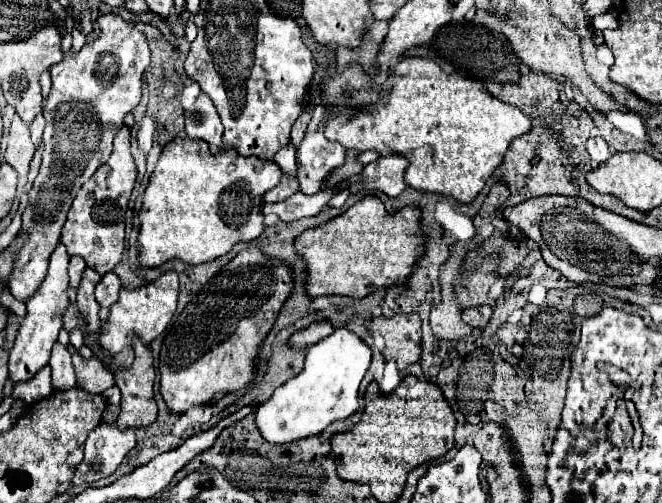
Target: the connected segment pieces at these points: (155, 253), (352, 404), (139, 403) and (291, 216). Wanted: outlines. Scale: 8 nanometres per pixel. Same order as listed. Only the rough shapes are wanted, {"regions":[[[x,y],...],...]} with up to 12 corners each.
{"regions":[[[173,138],[139,262],[213,262],[265,230],[279,164]],[[349,328],[309,346],[303,370],[257,406],[271,444],[359,408],[371,348]],[[133,340],[131,368],[115,370],[119,428],[157,418],[151,350]],[[341,184],[303,194],[301,188],[283,202],[265,204],[265,214],[285,222],[317,216]]]}

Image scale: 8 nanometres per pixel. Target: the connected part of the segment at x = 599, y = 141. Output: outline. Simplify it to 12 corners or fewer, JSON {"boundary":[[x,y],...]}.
{"boundary":[[599,136],[587,140],[587,152],[597,164],[611,156],[607,142]]}

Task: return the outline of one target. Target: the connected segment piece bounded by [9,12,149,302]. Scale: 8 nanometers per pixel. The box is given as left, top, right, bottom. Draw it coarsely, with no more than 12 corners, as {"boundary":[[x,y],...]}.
{"boundary":[[111,12],[49,68],[11,294],[47,276],[75,192],[141,100],[147,38]]}

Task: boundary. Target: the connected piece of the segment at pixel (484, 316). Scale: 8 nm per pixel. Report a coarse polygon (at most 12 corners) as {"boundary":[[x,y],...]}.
{"boundary":[[473,306],[463,310],[463,322],[473,328],[485,328],[493,308]]}

